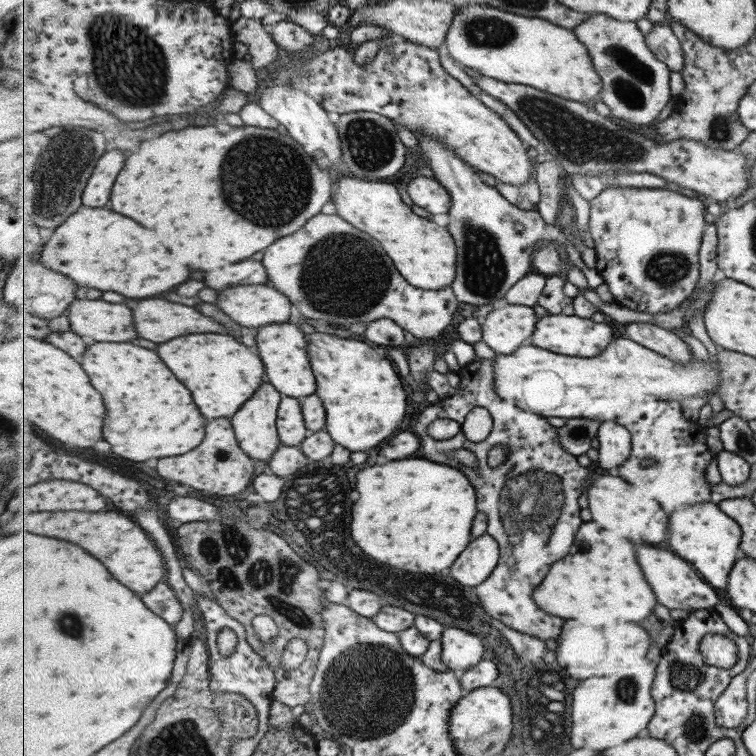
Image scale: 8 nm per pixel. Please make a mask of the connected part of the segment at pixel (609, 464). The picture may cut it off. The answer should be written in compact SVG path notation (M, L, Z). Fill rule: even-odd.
M616 420L605 421L598 429L597 439L597 461L601 469L619 474L619 468L625 466L632 455L632 432Z

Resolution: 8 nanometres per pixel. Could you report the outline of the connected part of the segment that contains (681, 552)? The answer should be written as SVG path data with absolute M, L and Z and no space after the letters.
M713 501L685 505L670 513L668 543L679 556L689 561L713 588L728 588L728 576L737 559L744 555L741 550L743 530L728 513Z

